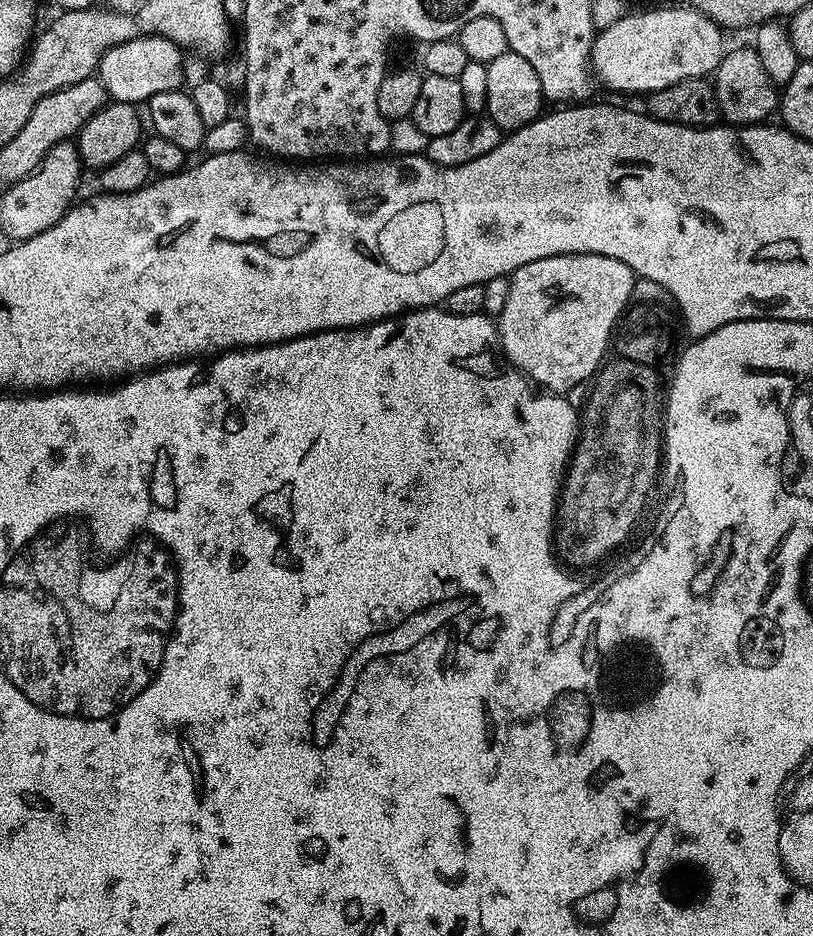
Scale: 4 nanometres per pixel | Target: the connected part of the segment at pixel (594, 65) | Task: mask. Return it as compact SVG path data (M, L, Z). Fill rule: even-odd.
M691 6L652 8L634 16L626 14L597 35L590 67L595 79L612 92L651 94L683 80L698 80L715 73L726 51L720 35L720 25Z

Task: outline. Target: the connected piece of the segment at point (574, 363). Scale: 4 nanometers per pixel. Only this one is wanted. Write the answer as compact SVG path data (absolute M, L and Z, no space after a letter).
M562 254L550 258L538 258L538 262L526 262L526 266L512 272L508 282L506 306L502 306L502 314L498 318L498 344L501 349L504 347L503 355L507 363L523 373L533 385L541 384L544 387L541 389L552 394L568 394L571 388L578 387L583 380L591 381L597 375L600 365L604 363L604 353L608 351L612 329L615 328L616 321L624 315L624 308L632 296L633 283L634 273L630 270L630 266L626 266L626 262L618 262L618 258L606 258L602 254Z

